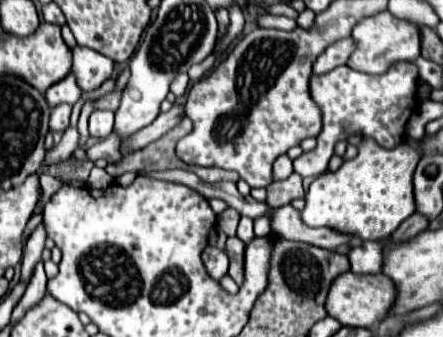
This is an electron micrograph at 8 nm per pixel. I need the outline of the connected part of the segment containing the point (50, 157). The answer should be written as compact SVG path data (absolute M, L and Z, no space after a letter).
M69 127L69 129L63 133L61 143L59 143L59 145L55 145L53 149L49 149L49 151L47 151L45 161L43 161L43 167L45 167L45 165L57 165L57 163L67 161L67 159L71 157L71 153L75 151L77 141L79 141L79 133L77 133L77 129Z

